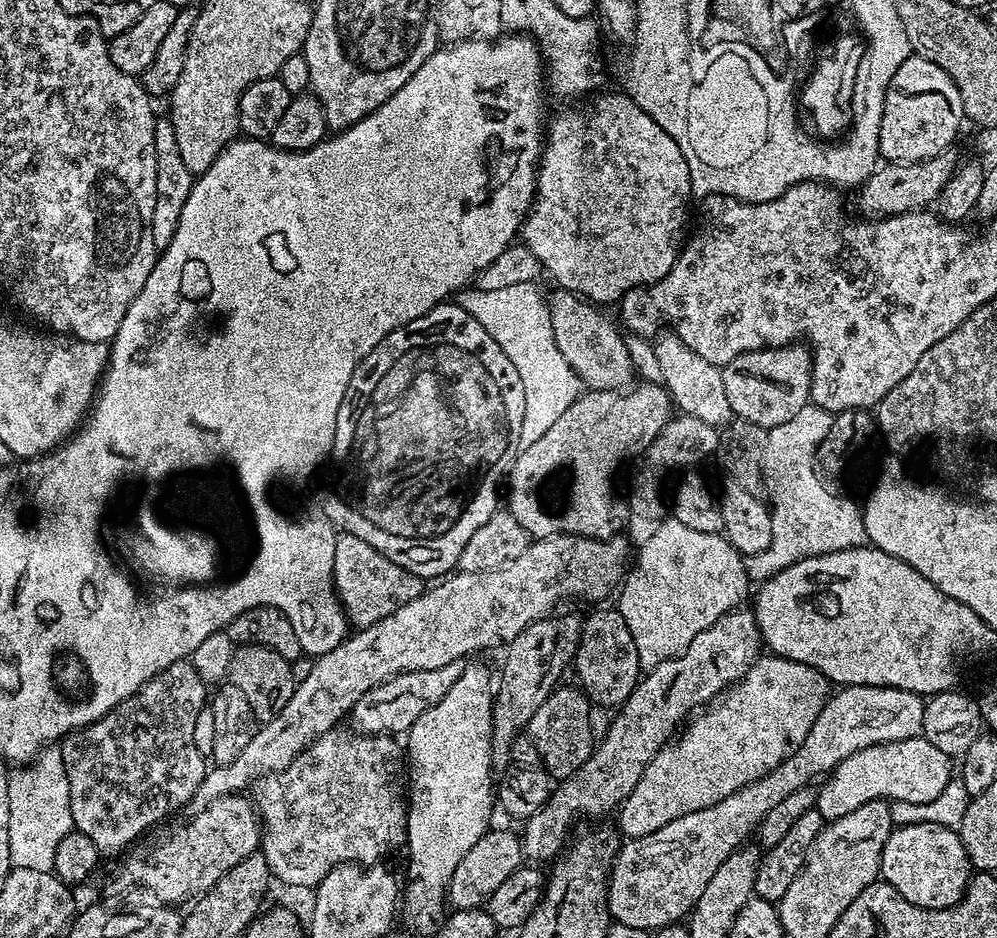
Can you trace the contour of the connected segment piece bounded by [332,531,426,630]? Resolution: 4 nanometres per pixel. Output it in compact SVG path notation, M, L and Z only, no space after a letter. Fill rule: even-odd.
M340 532L334 542L334 566L332 567L332 584L344 607L353 629L362 629L386 618L394 610L406 606L414 598L426 591L425 577L416 576L410 570L398 566L386 558L373 544L367 544L363 535L352 532Z

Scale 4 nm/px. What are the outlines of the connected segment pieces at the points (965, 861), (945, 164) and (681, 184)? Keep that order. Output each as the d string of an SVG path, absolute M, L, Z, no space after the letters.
M933 822L902 824L893 827L882 846L880 876L906 902L914 902L914 906L949 908L964 897L970 879L970 861L955 827Z
M950 147L945 152L939 152L934 158L919 160L913 164L881 163L876 171L871 172L868 179L859 185L860 208L864 211L861 213L868 218L880 218L927 209L938 200L940 191L955 174L958 167L956 151L955 147Z
M606 91L593 95L592 104L586 105L585 108L568 108L565 112L558 113L553 120L551 117L547 121L546 143L540 153L536 170L536 194L532 197L532 207L528 209L522 221L522 242L528 247L530 254L538 258L541 269L545 273L549 272L561 289L573 292L596 306L612 303L615 305L633 288L656 284L666 278L666 274L670 274L676 257L682 251L682 241L685 239L684 219L688 216L688 196L693 195L690 170L678 142L674 142L674 138L670 138L670 134L666 134L666 130L658 126L656 119L646 114L646 110L642 110L642 106L635 104L623 91Z

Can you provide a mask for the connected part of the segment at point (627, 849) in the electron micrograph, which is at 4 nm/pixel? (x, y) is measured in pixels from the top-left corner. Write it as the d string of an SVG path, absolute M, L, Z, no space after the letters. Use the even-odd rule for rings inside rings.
M849 684L837 692L840 692L837 696L829 695L802 746L773 772L740 787L714 806L674 818L652 834L631 837L619 847L608 874L608 914L613 921L683 921L717 873L718 866L743 845L743 839L765 813L810 780L810 772L816 776L831 773L841 760L866 746L898 742L923 733L926 700L919 692L869 684Z

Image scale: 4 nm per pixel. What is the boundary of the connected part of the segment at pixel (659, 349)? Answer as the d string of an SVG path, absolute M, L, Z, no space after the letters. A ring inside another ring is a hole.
M661 333L653 343L656 360L664 375L663 387L669 392L673 405L683 415L699 418L715 428L724 427L734 417L730 410L730 404L726 399L725 386L722 383L722 370L715 364L707 362L694 351L686 347L675 336L675 333Z

